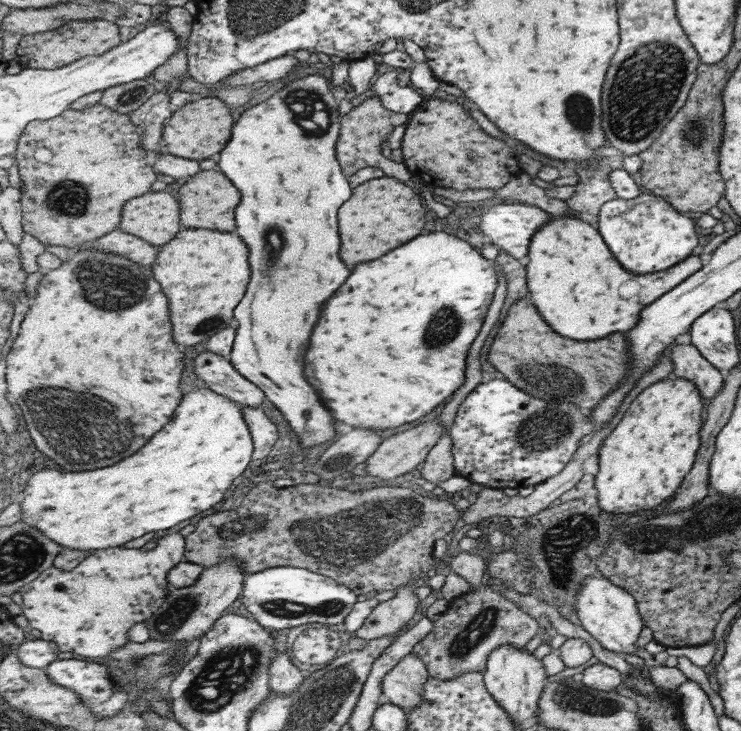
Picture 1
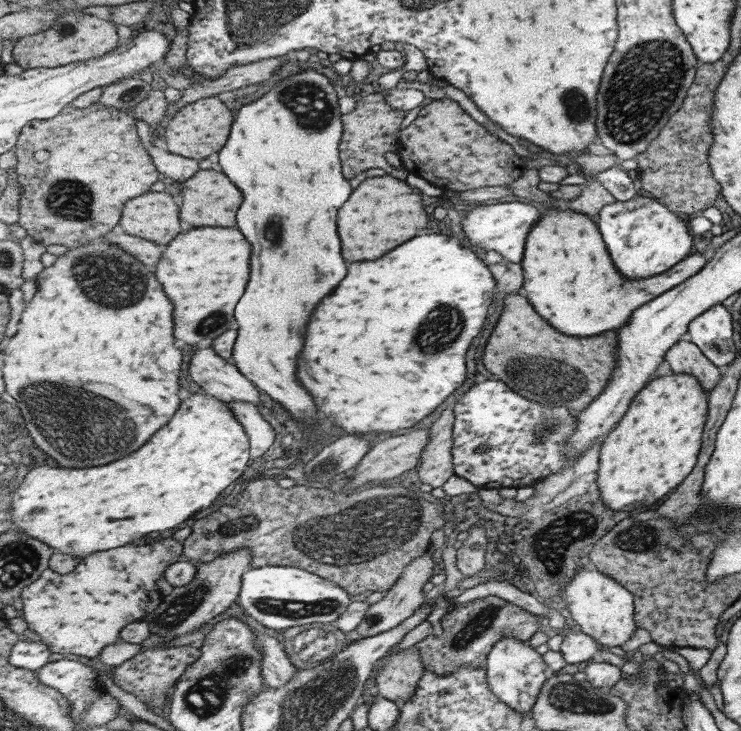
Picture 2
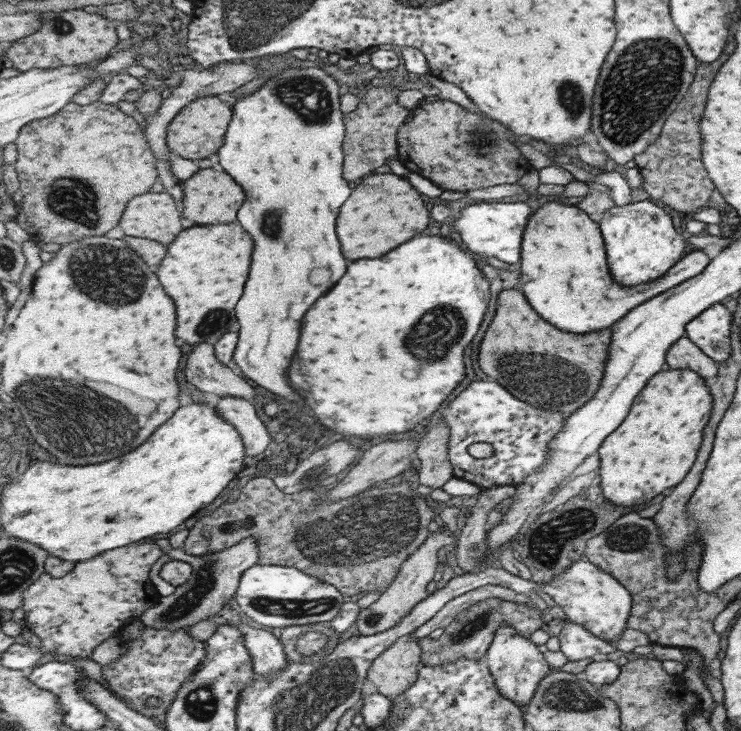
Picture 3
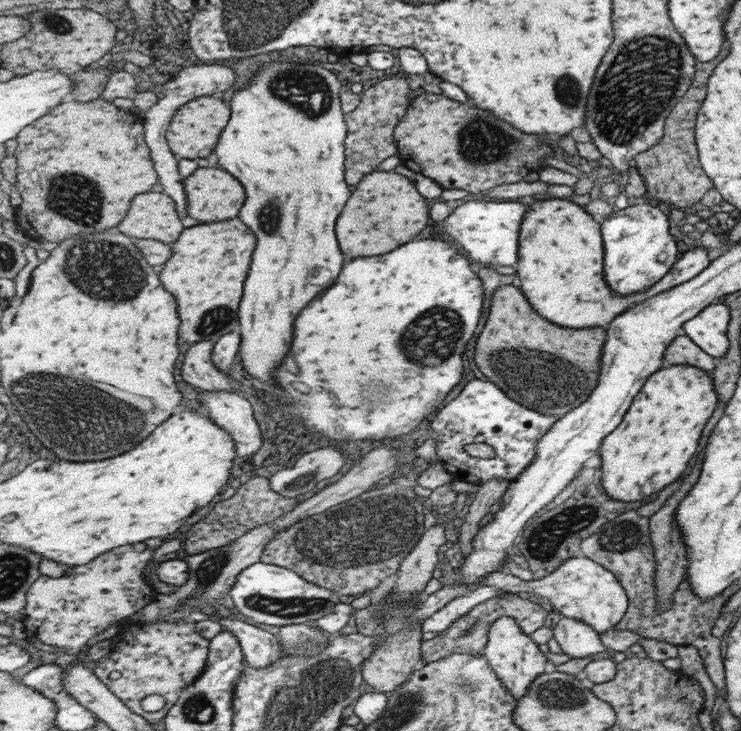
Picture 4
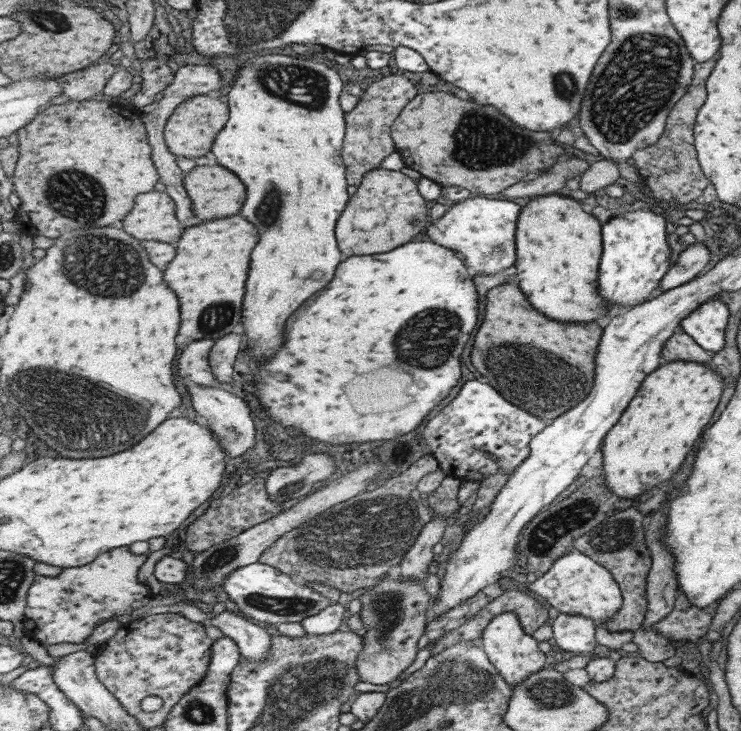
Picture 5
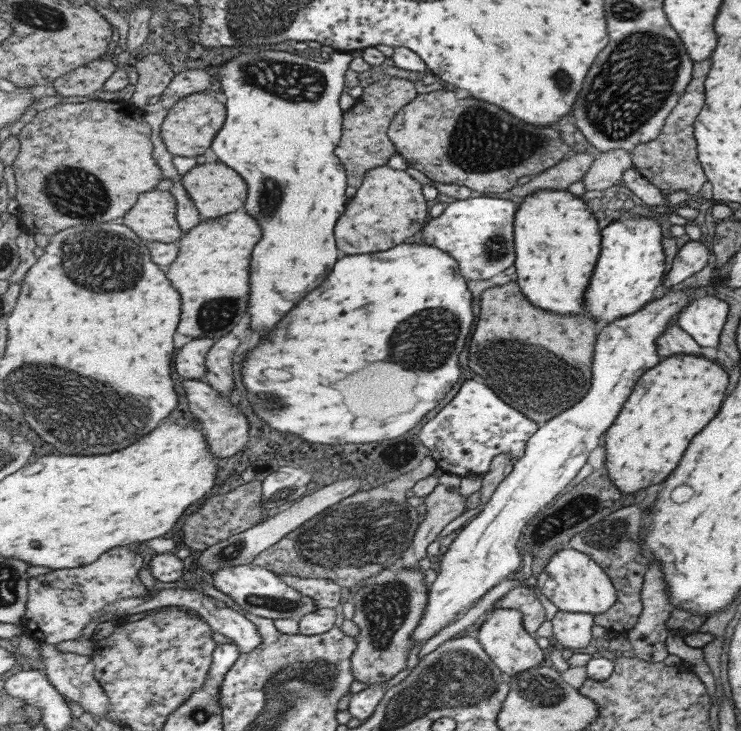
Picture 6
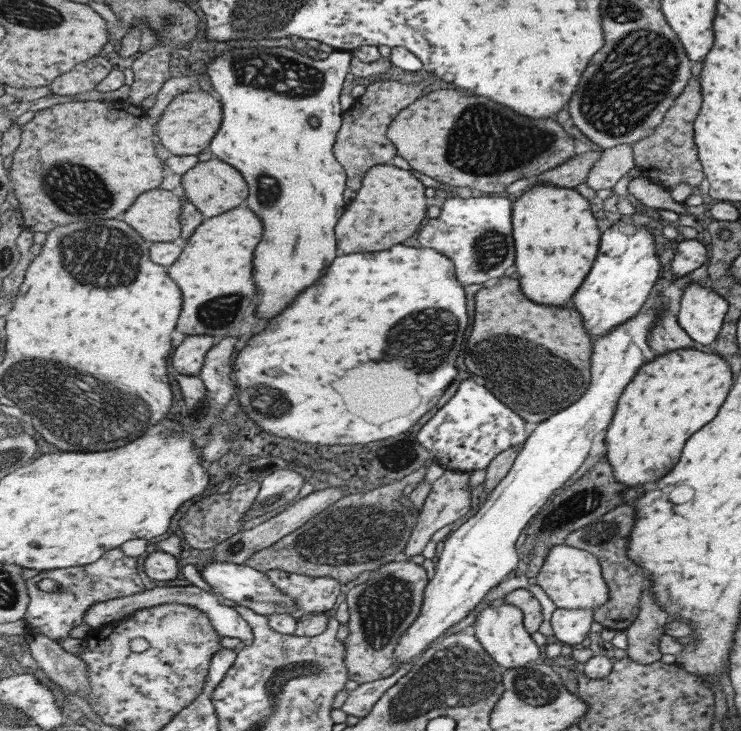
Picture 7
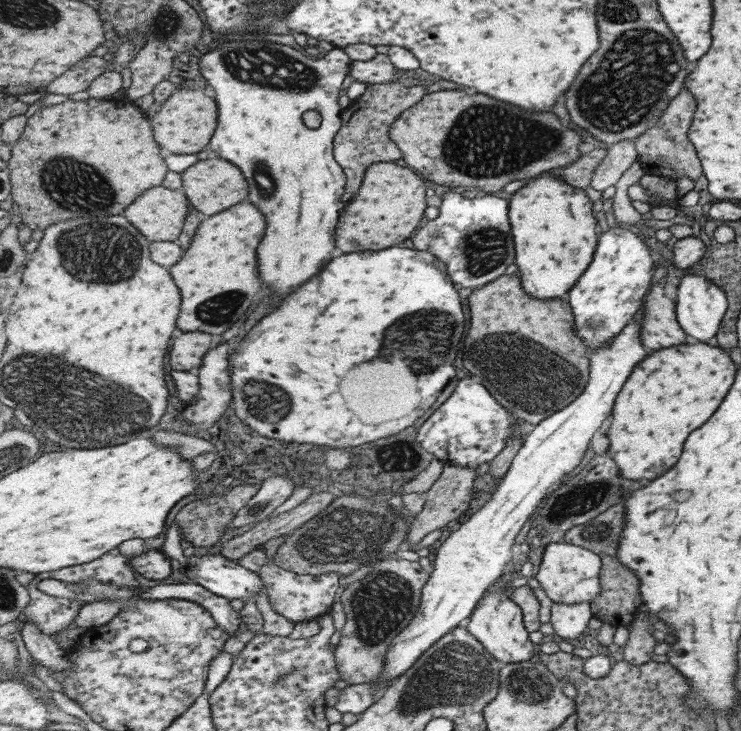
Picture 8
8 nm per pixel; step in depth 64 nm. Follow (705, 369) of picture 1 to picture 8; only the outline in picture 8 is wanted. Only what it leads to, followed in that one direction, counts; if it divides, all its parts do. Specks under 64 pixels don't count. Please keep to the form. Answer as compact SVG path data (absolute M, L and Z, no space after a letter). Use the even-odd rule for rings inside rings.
M651 283L642 300L640 343L647 352L690 341L677 324L674 302L663 293L663 285Z

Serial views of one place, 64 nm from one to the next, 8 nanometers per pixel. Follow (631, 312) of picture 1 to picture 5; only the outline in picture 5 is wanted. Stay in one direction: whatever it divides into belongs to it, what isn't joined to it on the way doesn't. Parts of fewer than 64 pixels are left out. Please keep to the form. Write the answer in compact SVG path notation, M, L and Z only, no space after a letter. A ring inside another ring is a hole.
M557 193L550 195L533 197L520 214L520 223L516 232L516 251L519 260L519 284L529 296L529 302L537 306L553 320L559 322L594 322L596 318L603 318L611 312L615 304L601 306L599 298L595 296L595 272L597 272L597 262L601 254L602 242L599 238L599 224L593 216L581 210L581 204L571 198L561 196ZM695 242L687 245L677 256L673 266L667 269L657 289L666 291L685 284L709 262L709 256L711 254L705 244Z

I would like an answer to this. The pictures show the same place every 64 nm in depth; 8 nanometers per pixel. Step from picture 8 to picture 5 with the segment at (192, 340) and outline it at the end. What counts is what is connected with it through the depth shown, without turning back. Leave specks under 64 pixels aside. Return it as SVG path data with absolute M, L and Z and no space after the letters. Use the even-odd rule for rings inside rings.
M200 340L189 343L182 350L178 364L181 377L186 381L193 381L203 386L227 388L227 384L218 381L210 365L210 354L215 343L216 340Z

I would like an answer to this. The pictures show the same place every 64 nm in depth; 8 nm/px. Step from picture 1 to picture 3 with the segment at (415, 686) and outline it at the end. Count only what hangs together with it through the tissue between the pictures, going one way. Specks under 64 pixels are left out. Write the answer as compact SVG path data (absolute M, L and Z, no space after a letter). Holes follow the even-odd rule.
M408 634L397 639L383 655L373 661L369 669L368 680L378 689L378 693L391 699L403 696L413 684L419 680L422 662L422 646L413 634Z

